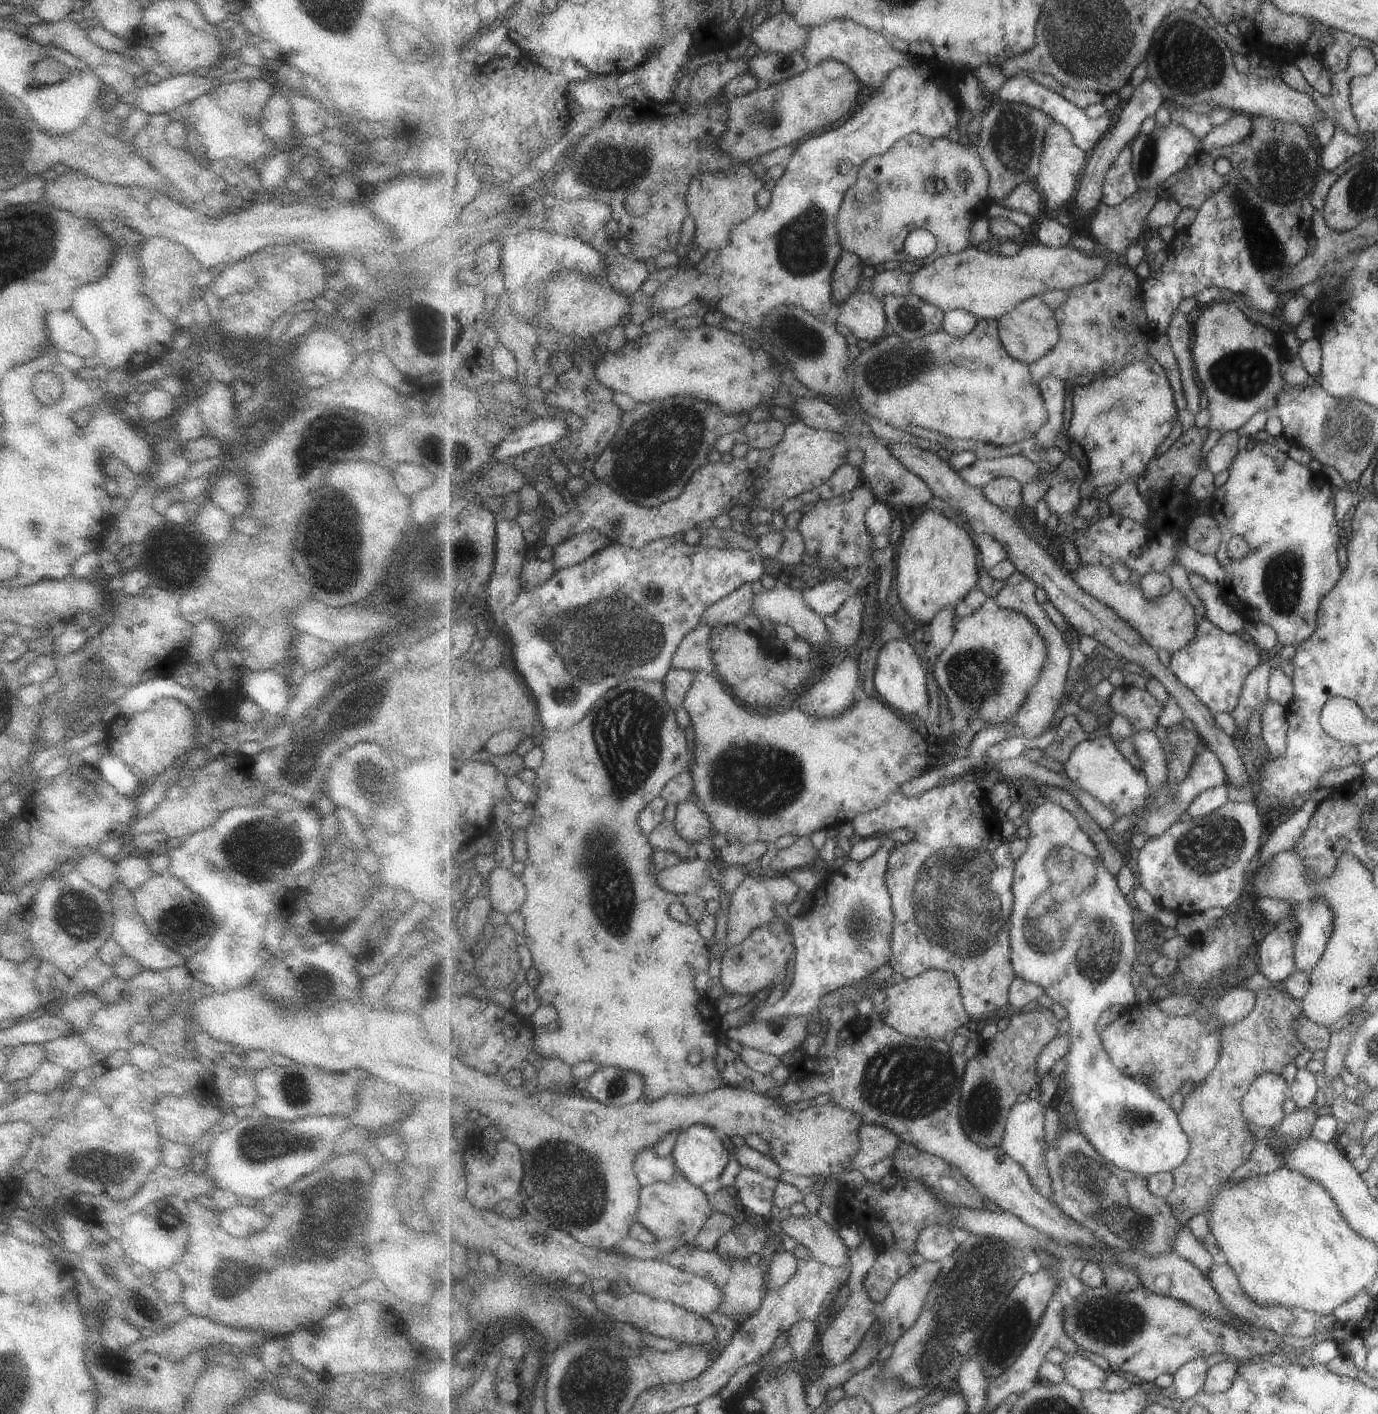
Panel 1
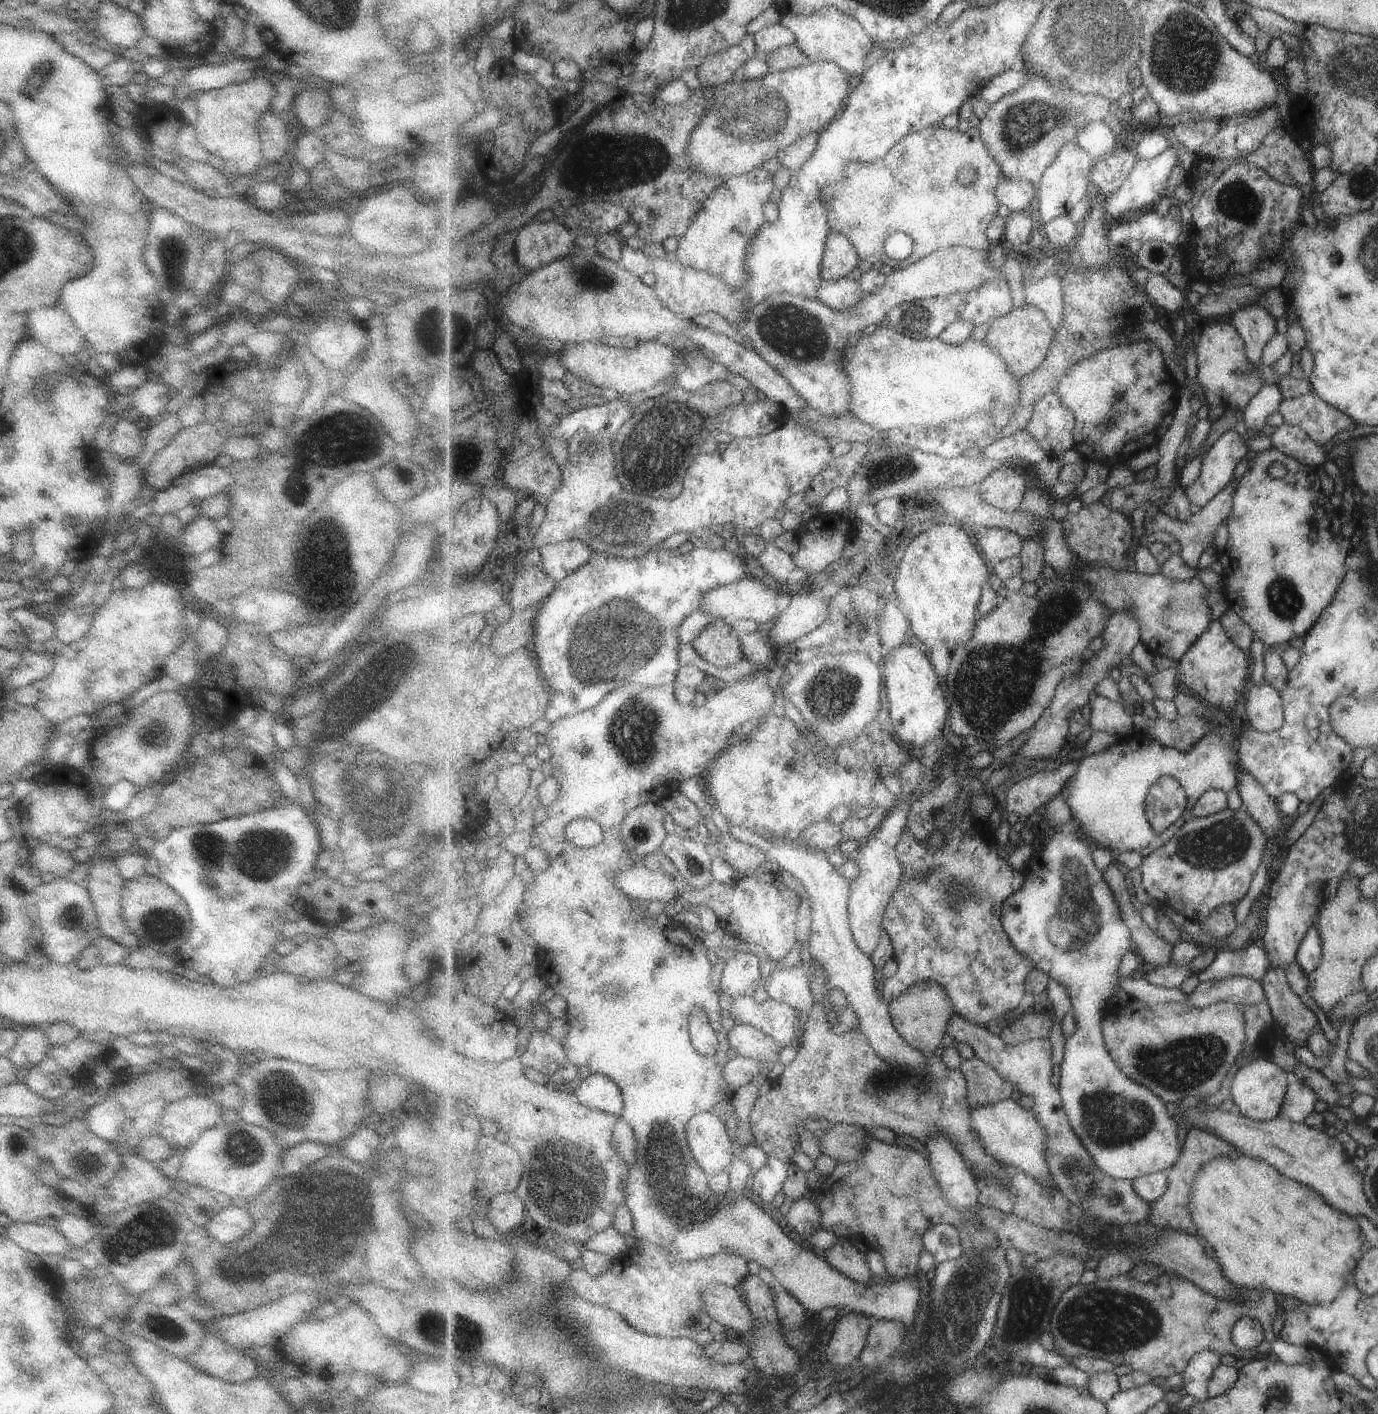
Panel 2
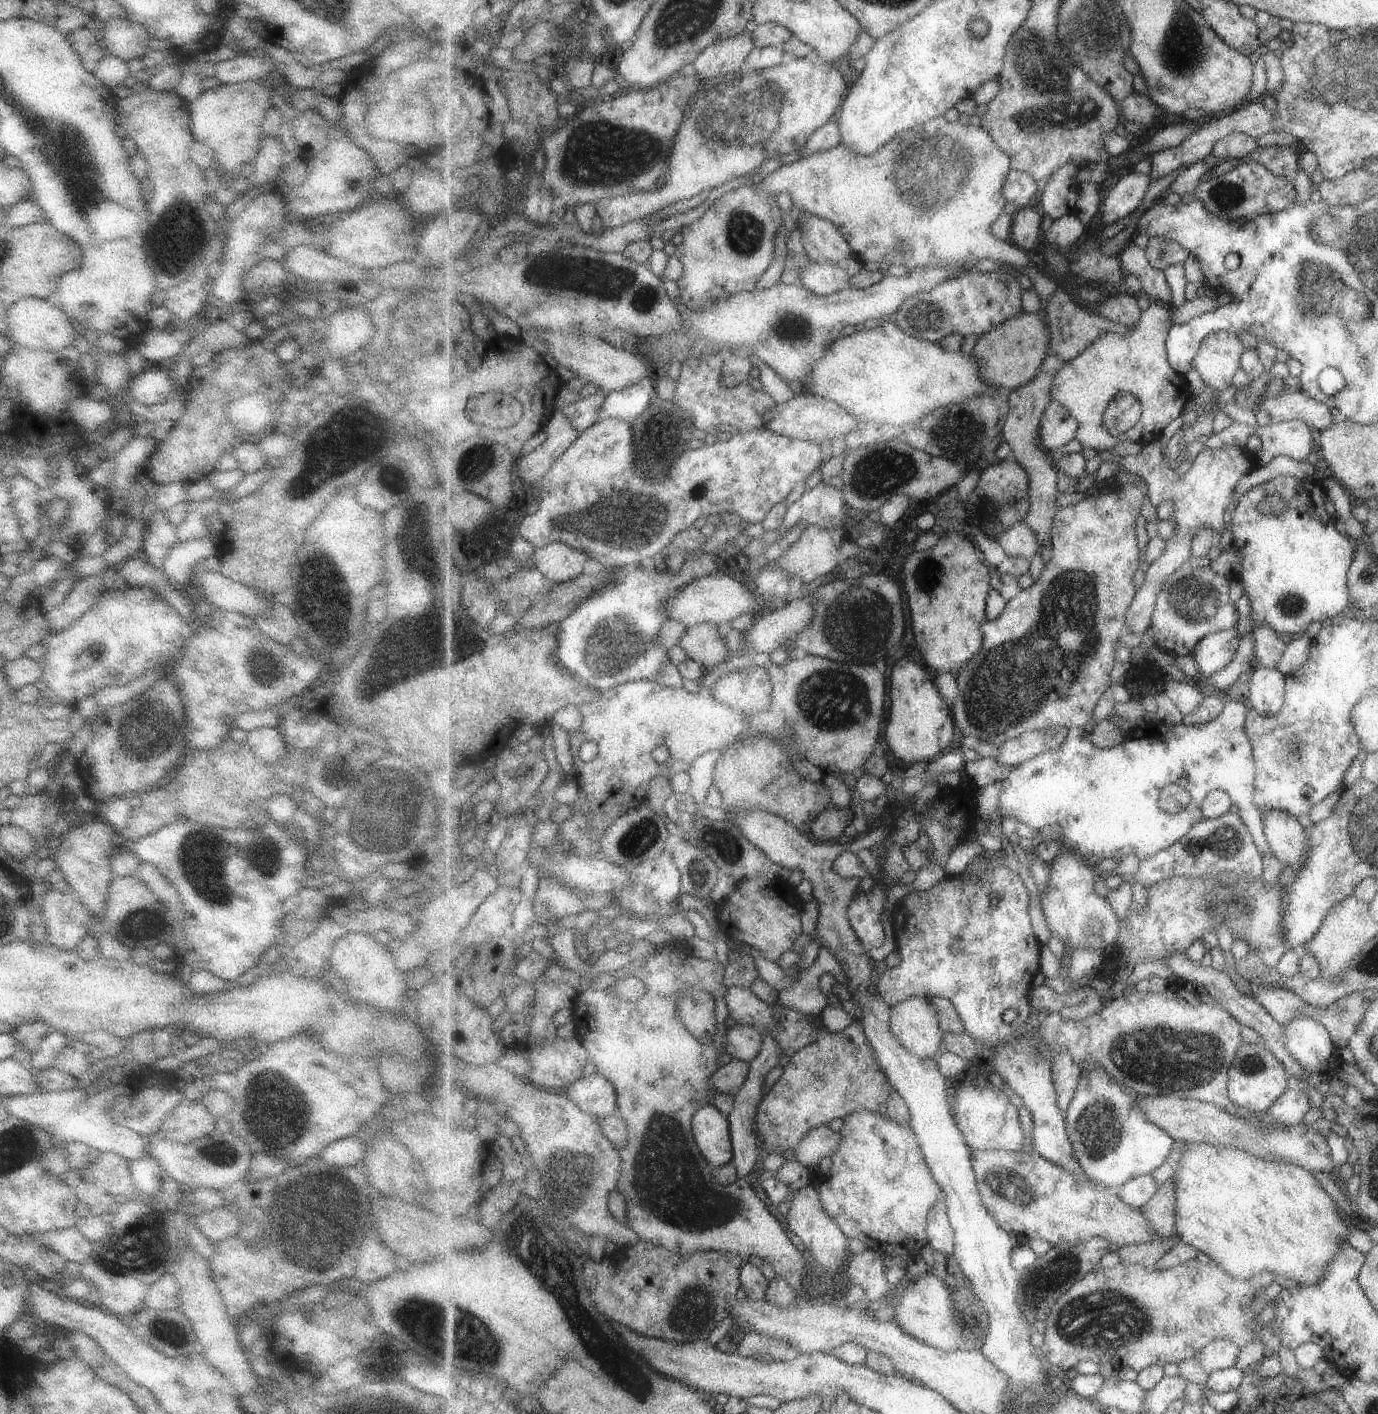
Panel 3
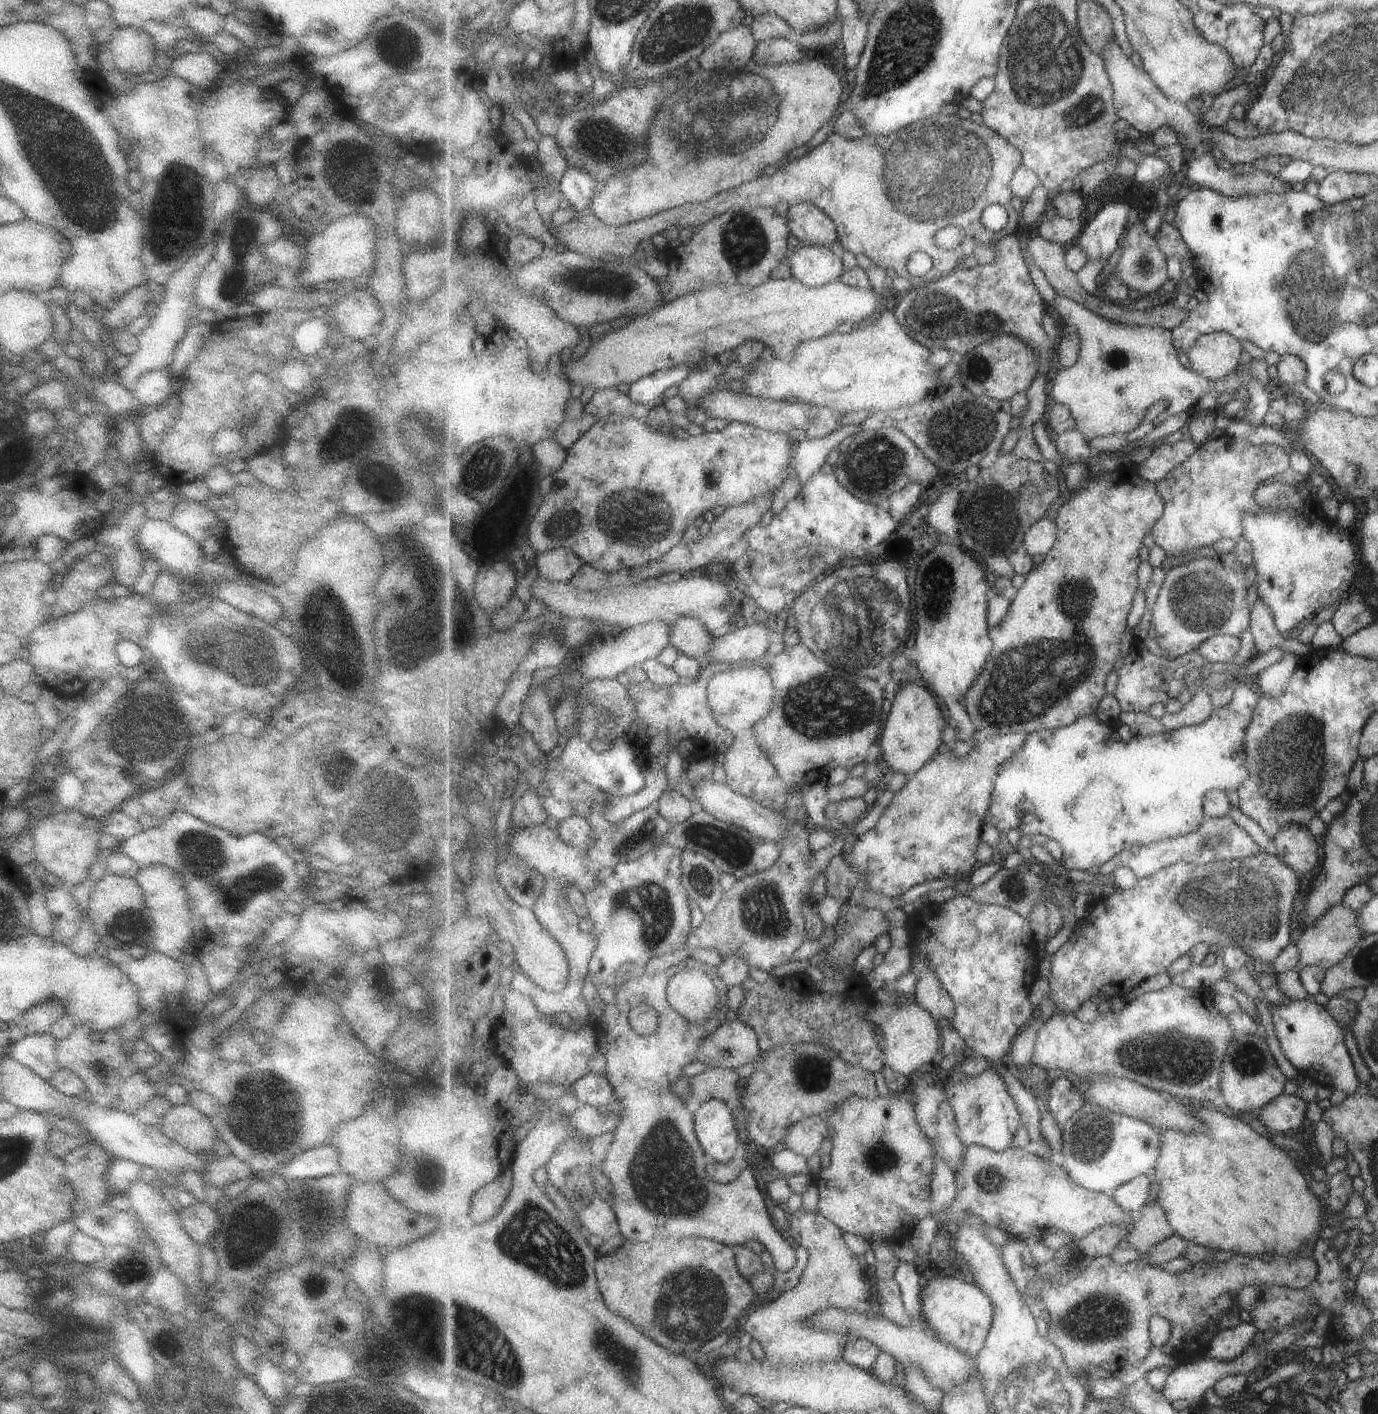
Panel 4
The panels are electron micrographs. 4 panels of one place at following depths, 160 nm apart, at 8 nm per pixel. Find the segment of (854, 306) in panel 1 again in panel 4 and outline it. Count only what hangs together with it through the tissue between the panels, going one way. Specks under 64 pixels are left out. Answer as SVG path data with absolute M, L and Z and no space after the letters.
M800 244L793 252L789 252L787 262L791 276L813 288L839 281L846 271L842 259L836 257L829 247Z

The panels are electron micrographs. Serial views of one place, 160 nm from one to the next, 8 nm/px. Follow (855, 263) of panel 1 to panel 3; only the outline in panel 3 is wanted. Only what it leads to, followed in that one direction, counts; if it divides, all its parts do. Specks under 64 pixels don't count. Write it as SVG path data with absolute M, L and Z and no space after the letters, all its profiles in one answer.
M805 214L801 216L799 222L804 250L811 260L818 263L829 261L843 266L855 256L848 237L833 222Z

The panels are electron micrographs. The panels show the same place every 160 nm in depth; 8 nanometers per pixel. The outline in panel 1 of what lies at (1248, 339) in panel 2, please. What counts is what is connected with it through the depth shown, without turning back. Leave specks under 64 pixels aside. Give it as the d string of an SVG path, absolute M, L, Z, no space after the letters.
M1235 180L1231 184L1226 184L1225 188L1216 192L1198 208L1195 220L1188 226L1188 237L1183 245L1182 254L1170 254L1154 276L1141 280L1151 334L1167 334L1183 298L1195 297L1203 288L1209 286L1229 288L1246 296L1252 304L1251 308L1275 314L1275 310L1279 310L1277 281L1308 256L1309 239L1315 236L1312 227L1315 211L1311 198L1283 204L1269 196L1263 200L1257 194L1257 189L1251 188L1247 180Z

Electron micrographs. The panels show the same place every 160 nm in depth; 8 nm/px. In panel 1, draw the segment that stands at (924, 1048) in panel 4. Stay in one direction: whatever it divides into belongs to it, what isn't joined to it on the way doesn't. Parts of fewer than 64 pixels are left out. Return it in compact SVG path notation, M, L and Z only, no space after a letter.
M932 969L912 979L897 978L893 985L879 989L873 996L872 1012L904 1035L922 1039L942 1039L947 1032L971 1020L965 1008L959 980L953 972Z

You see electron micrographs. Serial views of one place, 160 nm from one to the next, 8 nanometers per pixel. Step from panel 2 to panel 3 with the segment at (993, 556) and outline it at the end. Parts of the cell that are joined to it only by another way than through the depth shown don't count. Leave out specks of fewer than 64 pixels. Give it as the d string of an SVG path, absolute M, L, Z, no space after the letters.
M1024 522L1015 523L997 536L998 544L1009 557L1030 558L1041 550L1039 537Z

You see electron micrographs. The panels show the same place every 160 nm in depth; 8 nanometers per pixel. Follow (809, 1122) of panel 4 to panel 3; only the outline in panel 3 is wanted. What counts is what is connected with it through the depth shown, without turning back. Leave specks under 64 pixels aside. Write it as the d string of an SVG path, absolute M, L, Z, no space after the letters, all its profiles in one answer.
M827 1124L819 1126L796 1146L792 1159L802 1162L806 1167L818 1165L825 1156L831 1157L839 1150L843 1139L840 1131L833 1132Z

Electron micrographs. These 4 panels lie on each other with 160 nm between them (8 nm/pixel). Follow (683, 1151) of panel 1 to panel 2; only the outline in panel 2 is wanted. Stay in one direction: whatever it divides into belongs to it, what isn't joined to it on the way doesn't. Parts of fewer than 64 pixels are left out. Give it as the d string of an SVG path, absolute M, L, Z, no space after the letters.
M710 1111L689 1120L687 1138L695 1160L710 1176L727 1169L736 1158L735 1142L725 1121Z

